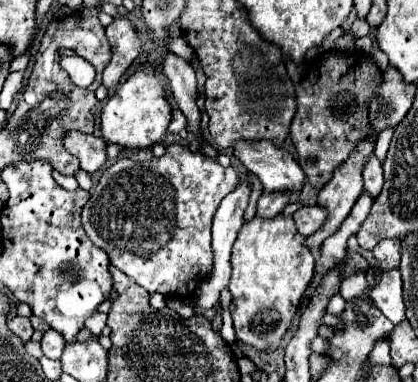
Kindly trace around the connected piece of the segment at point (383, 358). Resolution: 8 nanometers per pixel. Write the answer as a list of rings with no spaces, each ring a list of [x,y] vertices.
[[[379,339],[373,347],[373,351],[369,353],[369,365],[391,365],[391,357],[389,357],[389,341],[387,339]]]

